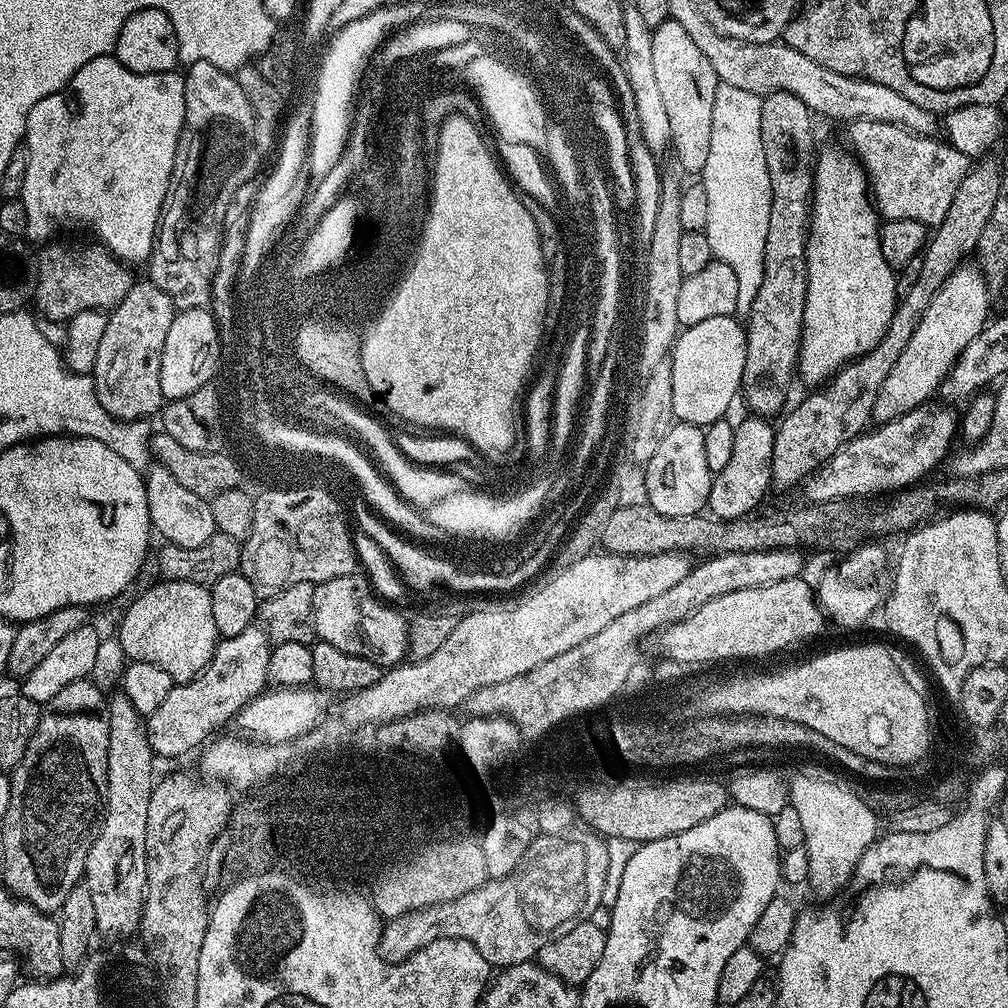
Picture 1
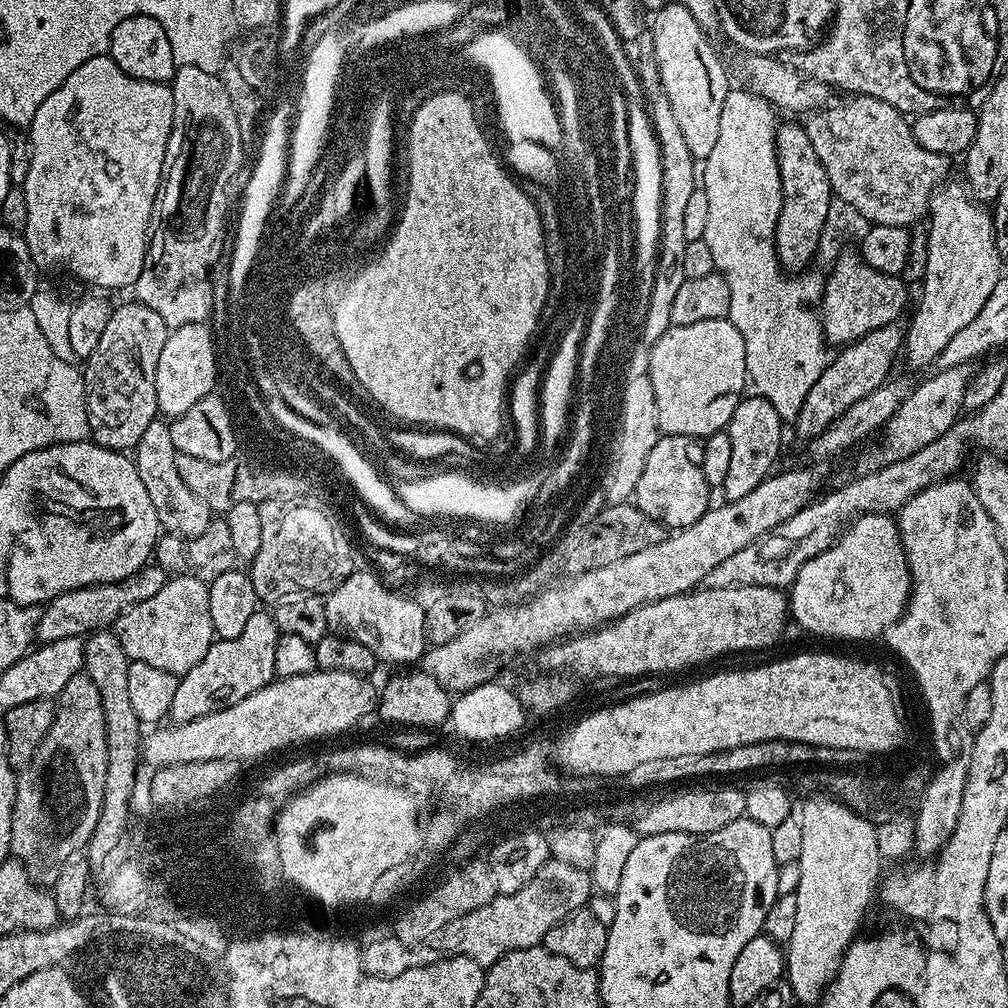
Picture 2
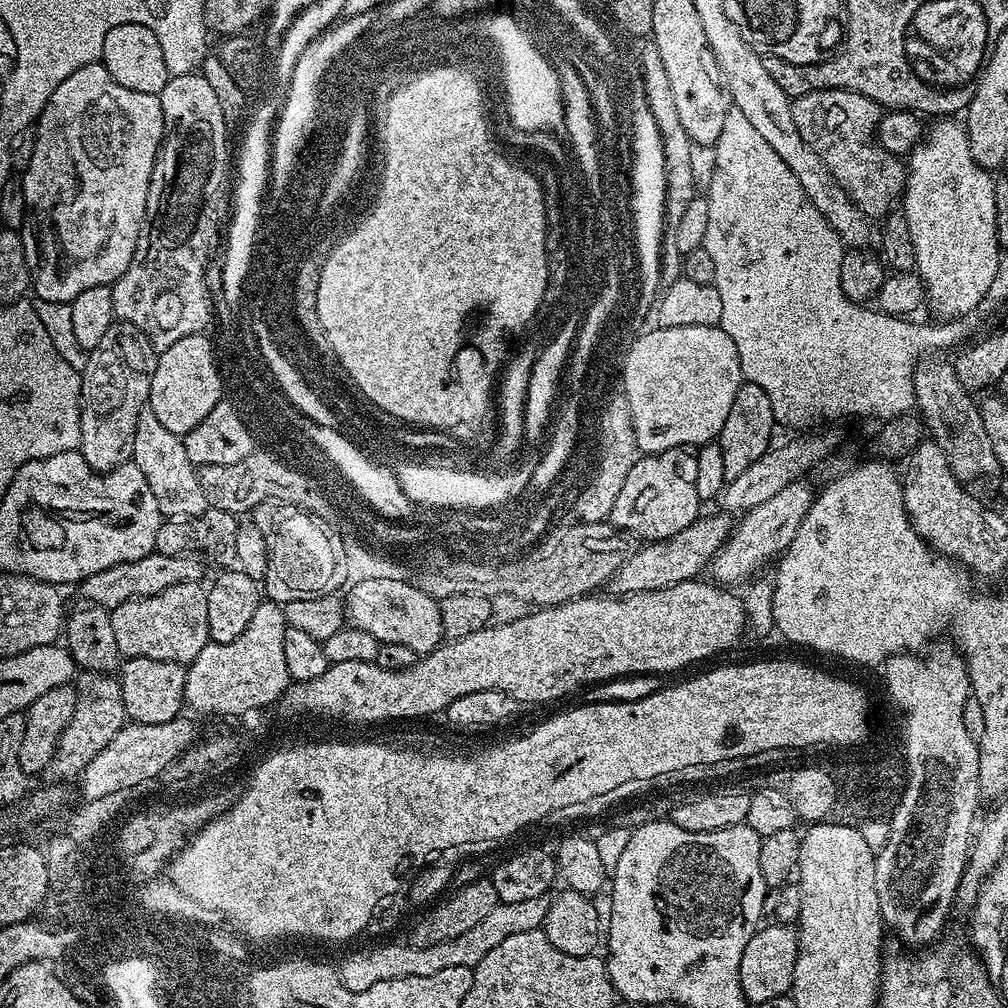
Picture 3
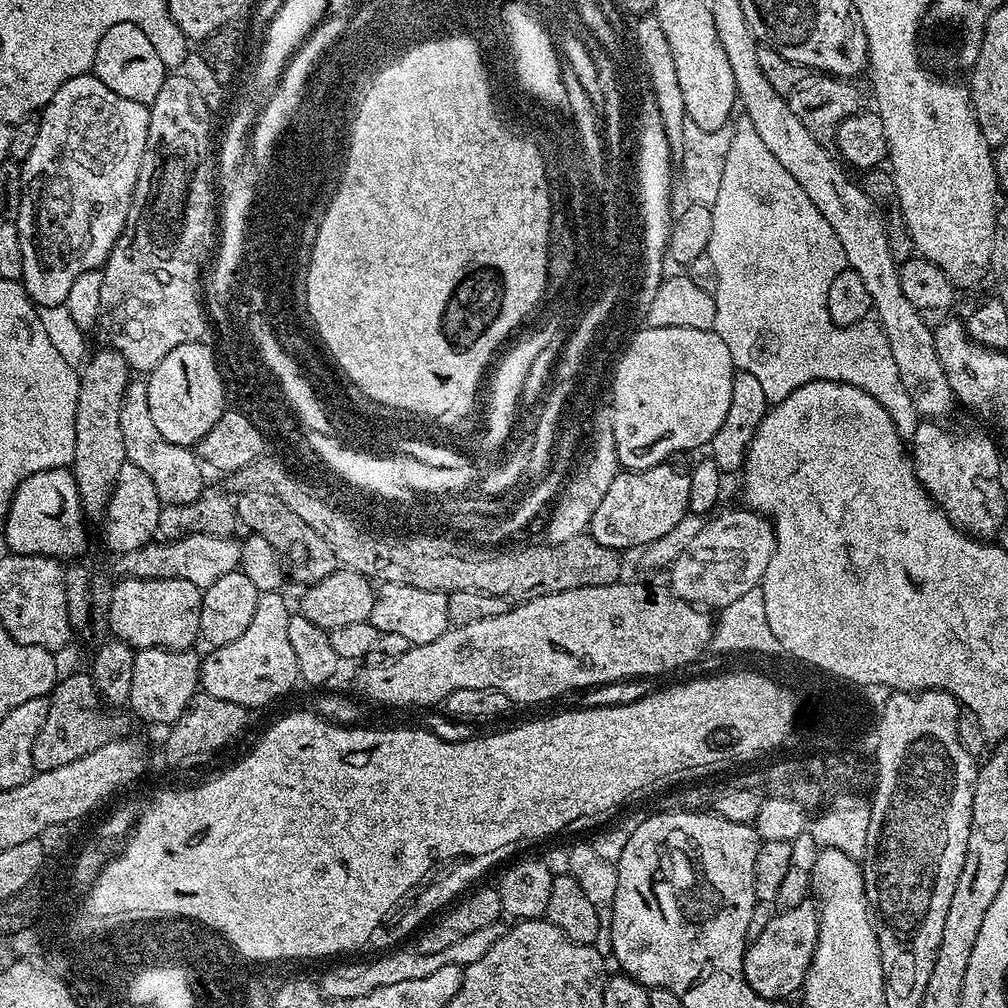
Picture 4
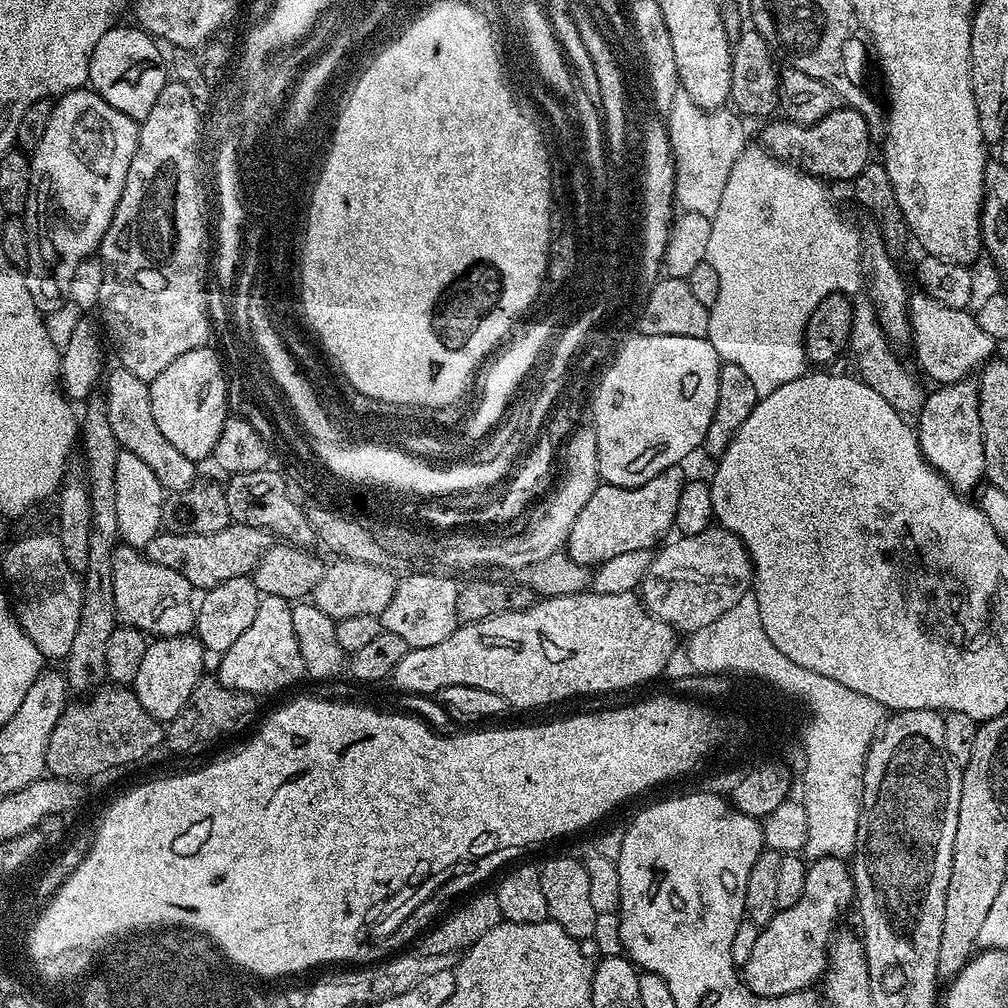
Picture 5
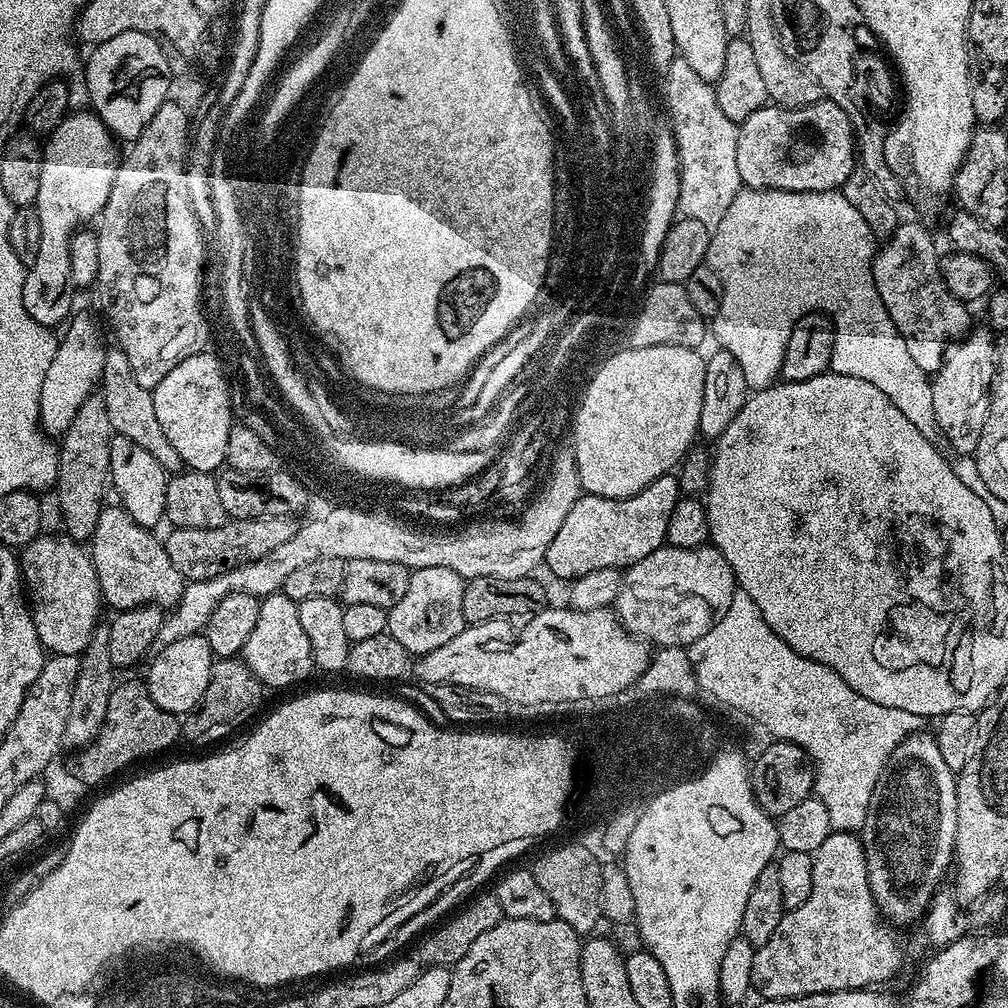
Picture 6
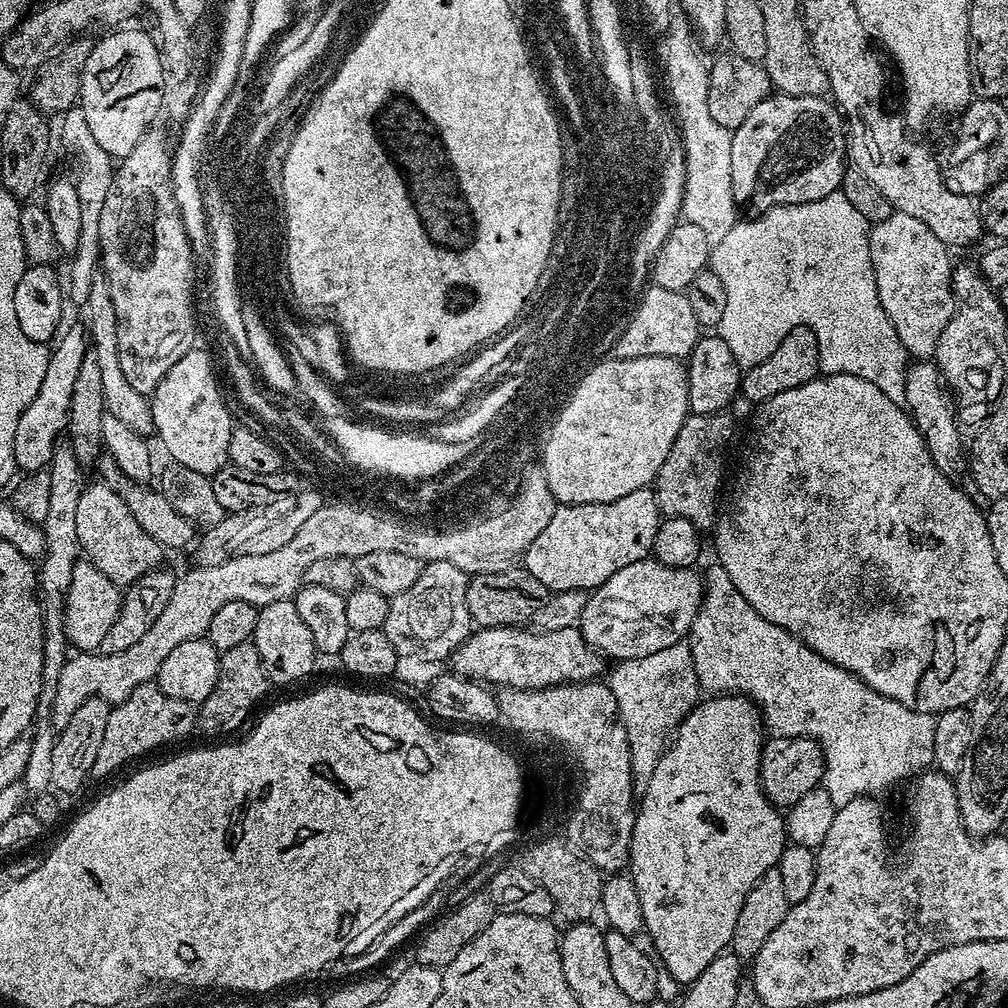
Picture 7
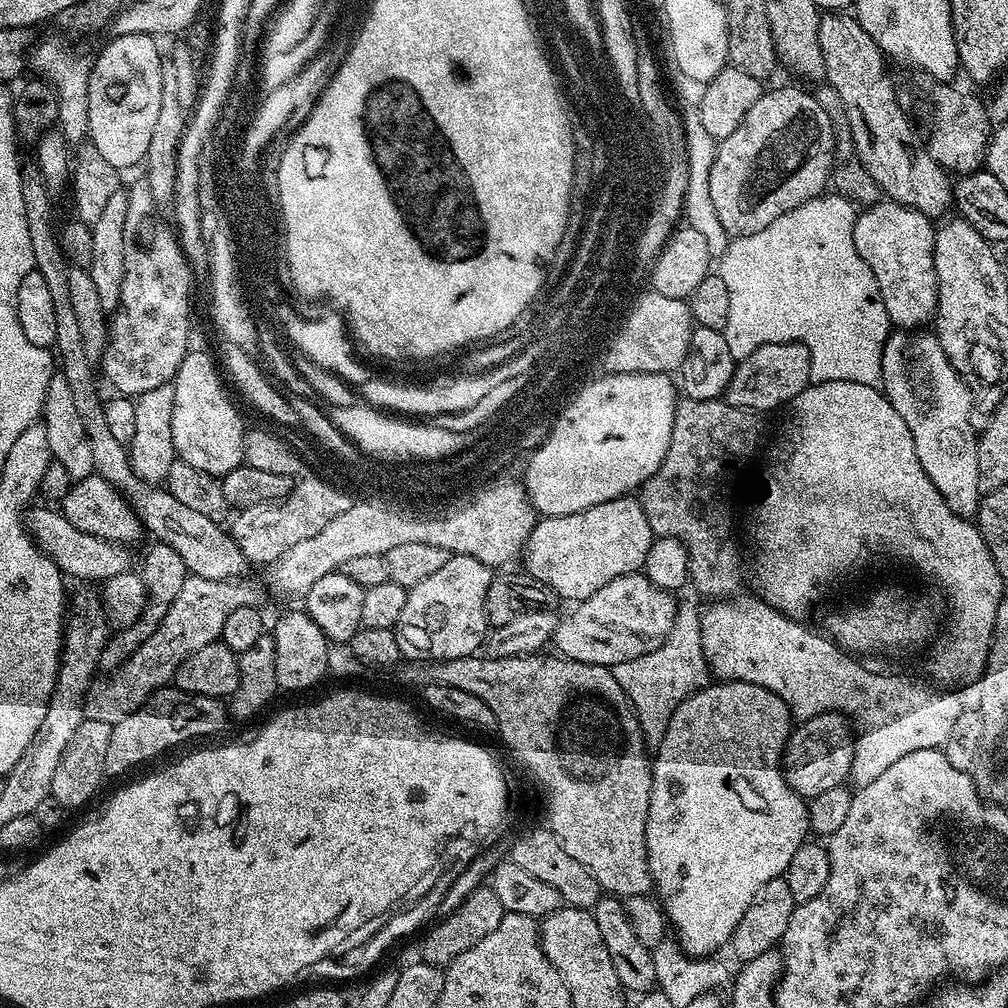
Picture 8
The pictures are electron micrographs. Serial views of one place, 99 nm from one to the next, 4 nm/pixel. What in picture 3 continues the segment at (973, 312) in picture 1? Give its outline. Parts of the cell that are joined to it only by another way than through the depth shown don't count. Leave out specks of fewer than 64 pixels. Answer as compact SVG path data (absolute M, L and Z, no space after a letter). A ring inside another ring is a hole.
M937 119L933 123L936 125L927 129L926 139L912 149L906 160L902 197L902 211L909 224L916 255L915 271L920 272L918 280L924 286L927 307L932 307L940 318L966 314L986 298L986 290L990 290L990 282L994 282L994 274L998 274L1002 255L1000 240L996 236L996 182L993 173L974 162L965 125L955 124L952 120L955 119Z

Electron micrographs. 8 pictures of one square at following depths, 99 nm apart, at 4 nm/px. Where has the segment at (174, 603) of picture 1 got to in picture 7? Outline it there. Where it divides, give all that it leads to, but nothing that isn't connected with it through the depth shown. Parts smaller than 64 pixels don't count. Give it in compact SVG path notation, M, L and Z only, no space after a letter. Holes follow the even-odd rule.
M103 482L89 483L84 489L78 501L78 542L79 551L110 582L121 586L127 586L138 582L148 572L155 572L161 567L160 559L166 556L165 549L160 547L159 542L150 538L142 526L138 526L138 518L130 514L130 506L110 490Z

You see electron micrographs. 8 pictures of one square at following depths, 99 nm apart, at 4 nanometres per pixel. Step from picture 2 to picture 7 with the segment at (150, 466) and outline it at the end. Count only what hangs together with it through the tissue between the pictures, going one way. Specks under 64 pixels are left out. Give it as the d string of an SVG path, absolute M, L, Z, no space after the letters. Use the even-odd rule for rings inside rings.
M95 279L90 295L92 299L86 307L86 313L89 316L86 330L90 335L94 355L102 373L102 394L104 395L104 407L107 415L121 419L126 426L130 426L130 430L134 430L138 435L145 438L151 437L156 431L152 402L149 397L143 396L138 390L134 390L134 386L130 386L126 373L122 371L120 343L118 342L118 314L114 308L114 298L107 279Z

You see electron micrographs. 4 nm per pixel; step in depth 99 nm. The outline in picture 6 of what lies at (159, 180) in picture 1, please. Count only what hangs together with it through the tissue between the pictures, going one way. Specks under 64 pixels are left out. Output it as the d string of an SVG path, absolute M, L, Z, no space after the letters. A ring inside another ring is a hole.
M91 110L75 112L65 116L43 145L42 182L38 182L38 198L34 205L42 226L42 242L38 242L38 258L34 258L27 269L22 286L26 314L50 329L55 329L56 324L63 325L70 316L72 236L87 225L84 224L87 220L95 221L106 206L118 163L118 144L107 126Z

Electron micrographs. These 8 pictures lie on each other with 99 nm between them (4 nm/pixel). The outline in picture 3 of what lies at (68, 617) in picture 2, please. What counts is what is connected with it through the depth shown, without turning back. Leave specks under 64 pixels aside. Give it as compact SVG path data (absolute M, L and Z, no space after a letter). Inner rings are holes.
M151 552L146 554L146 558L138 558L134 562L118 562L106 570L98 570L98 574L90 574L90 578L81 580L78 585L81 596L79 599L111 610L122 606L122 602L127 600L150 598L154 594L162 594L162 590L175 584L203 581L205 579L203 563L205 564L205 561L196 554Z

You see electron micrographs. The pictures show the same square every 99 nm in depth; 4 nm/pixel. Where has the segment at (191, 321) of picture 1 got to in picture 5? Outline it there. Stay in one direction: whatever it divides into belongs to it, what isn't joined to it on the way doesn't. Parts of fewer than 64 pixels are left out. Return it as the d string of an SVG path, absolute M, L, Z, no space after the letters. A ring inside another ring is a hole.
M212 346L195 348L190 354L182 354L182 358L174 358L158 378L150 381L150 410L154 410L154 423L186 458L203 462L211 457L218 434L222 434L222 426L230 415L227 386L221 353Z

